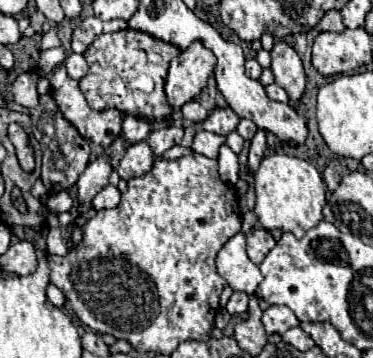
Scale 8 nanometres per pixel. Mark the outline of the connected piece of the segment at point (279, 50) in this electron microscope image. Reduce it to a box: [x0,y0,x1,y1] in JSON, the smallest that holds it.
[272,40,306,104]

